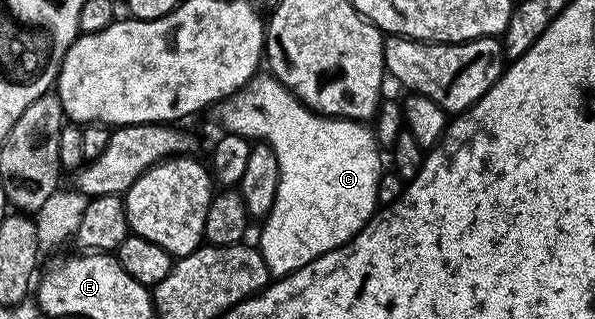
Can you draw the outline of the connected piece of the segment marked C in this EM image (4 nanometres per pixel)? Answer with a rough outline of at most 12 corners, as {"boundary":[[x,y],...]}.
{"boundary":[[268,72],[223,131],[280,164],[256,241],[271,275],[350,242],[384,173],[367,123],[310,110]]}

